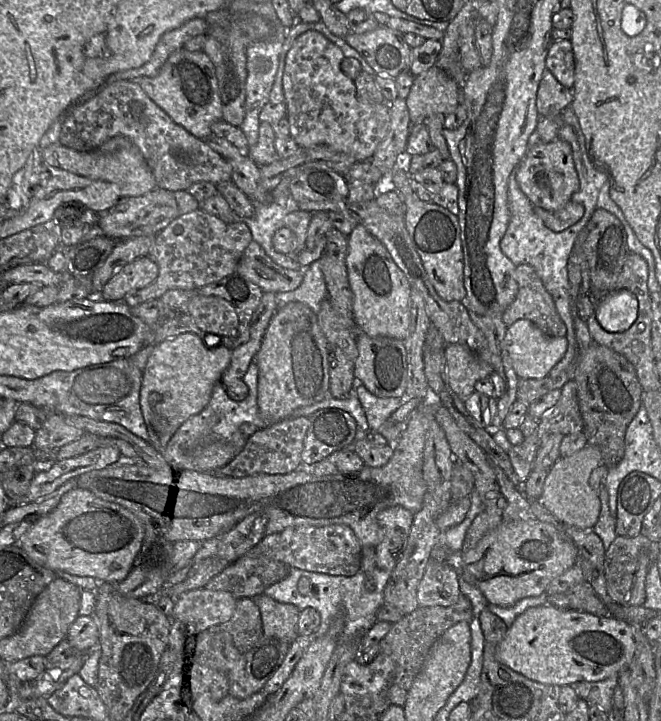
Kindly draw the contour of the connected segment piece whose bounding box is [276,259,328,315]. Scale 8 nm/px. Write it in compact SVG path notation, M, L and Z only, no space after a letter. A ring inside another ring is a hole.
M321 259L304 268L304 277L301 285L289 292L277 293L278 308L288 303L300 302L311 308L318 315L322 302L328 298L327 284L321 269Z

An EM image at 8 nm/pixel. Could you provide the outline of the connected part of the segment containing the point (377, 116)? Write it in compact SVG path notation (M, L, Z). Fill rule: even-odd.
M310 30L294 41L286 58L283 91L291 137L302 148L326 145L355 158L369 161L390 128L389 103L359 100L354 80L341 69L345 55L322 33Z

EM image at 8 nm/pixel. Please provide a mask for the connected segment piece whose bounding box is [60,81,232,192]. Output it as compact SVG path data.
M135 81L114 82L86 103L73 107L63 115L60 144L65 147L80 152L89 152L100 148L115 137L126 137L139 148L153 172L158 188L172 192L187 191L193 184L199 182L211 182L217 185L232 180L230 161L214 151L206 140L195 137L175 123Z

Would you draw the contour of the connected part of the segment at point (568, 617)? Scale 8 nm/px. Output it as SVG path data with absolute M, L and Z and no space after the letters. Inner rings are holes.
M545 604L530 607L516 617L497 646L496 660L530 680L542 684L570 686L581 681L604 680L629 667L635 653L635 641L630 624L613 616L596 616L590 613L559 609Z

